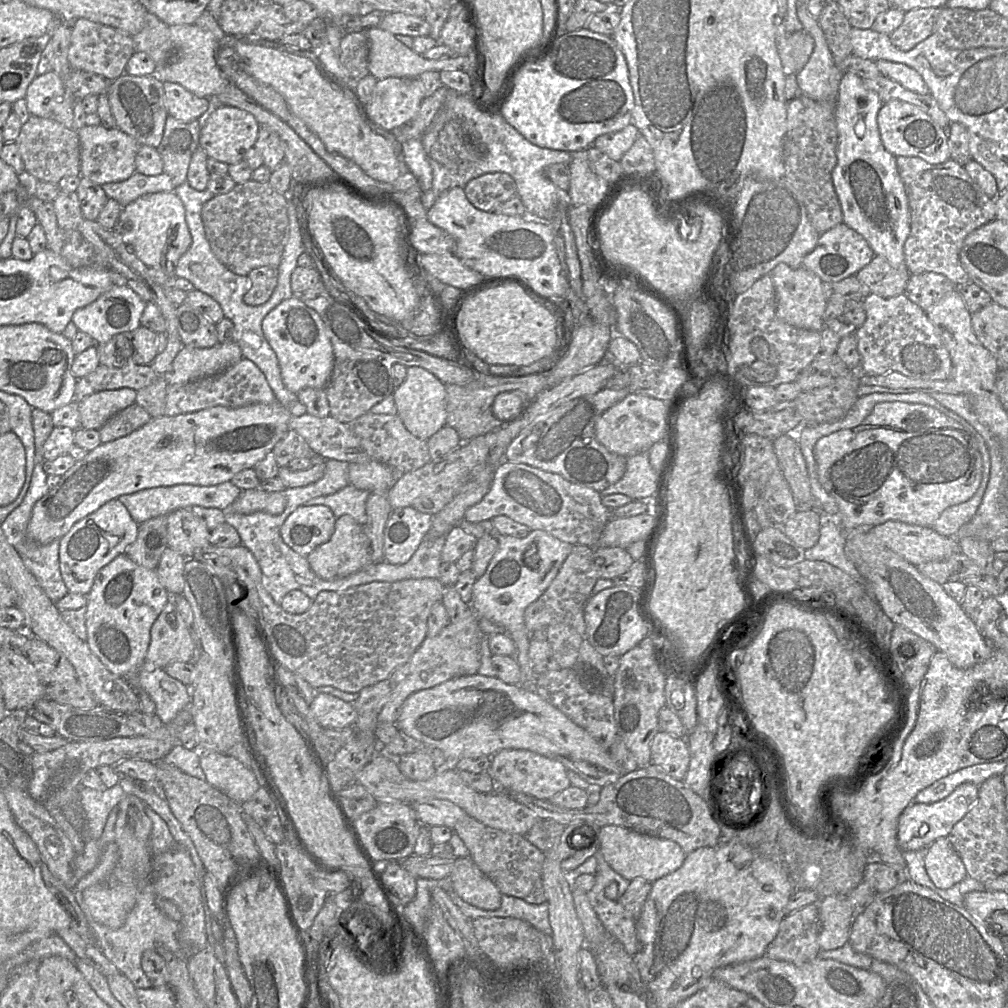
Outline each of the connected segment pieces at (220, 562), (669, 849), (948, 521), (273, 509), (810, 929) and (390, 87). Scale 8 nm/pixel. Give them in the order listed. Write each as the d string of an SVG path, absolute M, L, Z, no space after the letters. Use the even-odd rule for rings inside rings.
M208 545L198 550L190 559L205 564L224 583L230 599L249 599L256 611L250 616L260 625L281 665L303 677L314 688L332 686L350 693L359 693L362 689L387 679L410 659L427 637L430 610L435 603L442 601L444 590L444 585L436 578L371 582L344 591L322 591L306 612L290 614L266 590L261 568L255 556L245 546L225 548Z
M606 825L600 828L600 851L607 864L623 878L633 881L654 881L673 873L685 861L686 854L672 840L637 833L621 826Z
M976 434L975 438L983 461L982 480L976 493L969 500L946 508L933 523L931 528L940 535L954 537L957 531L974 517L985 494L990 478L991 466L989 466L989 456L984 440L978 434Z
M256 488L242 491L228 510L240 514L252 514L261 511L271 515L279 515L285 506L286 500L282 492L266 492Z
M809 904L783 918L764 956L795 964L809 962L817 958L820 951L818 935L818 904Z
M388 77L377 80L370 101L362 106L372 122L393 131L417 115L424 99L424 85L418 78Z

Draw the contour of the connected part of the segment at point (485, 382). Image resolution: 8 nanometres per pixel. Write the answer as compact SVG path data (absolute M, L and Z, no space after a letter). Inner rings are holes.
M474 370L474 377L467 385L445 384L447 395L446 425L454 428L463 442L485 435L500 428L504 422L493 414L493 402L503 392L520 391L533 401L547 389L547 374L537 373L523 376L493 376Z

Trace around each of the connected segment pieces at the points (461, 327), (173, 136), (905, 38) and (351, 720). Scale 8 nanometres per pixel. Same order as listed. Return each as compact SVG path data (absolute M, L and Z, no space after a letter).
M504 281L463 297L451 317L451 330L466 357L471 352L490 365L530 365L554 356L559 326L556 316L542 300L529 296L513 281Z
M168 115L161 143L156 148L163 161L163 173L167 174L175 187L187 182L187 172L191 157L199 145L199 136L202 120L182 122Z
M939 8L906 11L901 25L889 35L892 44L902 51L914 48L934 32L933 26L938 13Z
M317 694L310 709L323 728L339 729L352 727L356 723L357 712L354 706L331 694Z

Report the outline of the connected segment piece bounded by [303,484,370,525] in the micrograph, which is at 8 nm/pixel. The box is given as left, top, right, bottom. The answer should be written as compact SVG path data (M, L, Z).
M349 484L333 494L310 499L303 506L326 506L331 509L336 519L342 515L350 515L360 525L364 525L367 522L366 502L369 494L369 491Z

